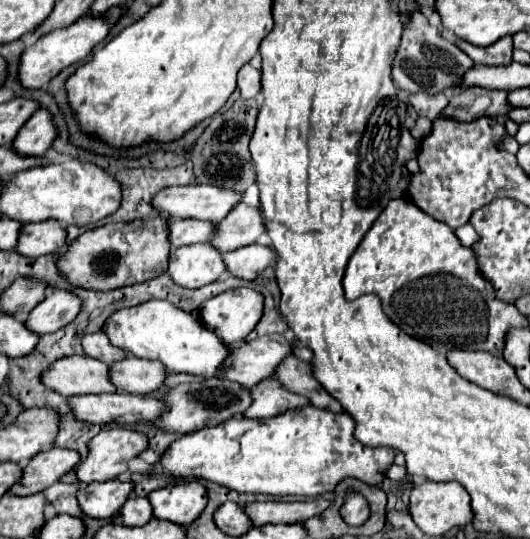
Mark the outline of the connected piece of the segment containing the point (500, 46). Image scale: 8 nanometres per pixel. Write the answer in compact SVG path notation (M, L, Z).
M505 36L490 45L490 47L476 47L464 39L456 39L456 45L460 49L464 49L464 53L468 53L468 57L472 57L474 63L482 63L482 65L510 65L512 63L512 36Z

